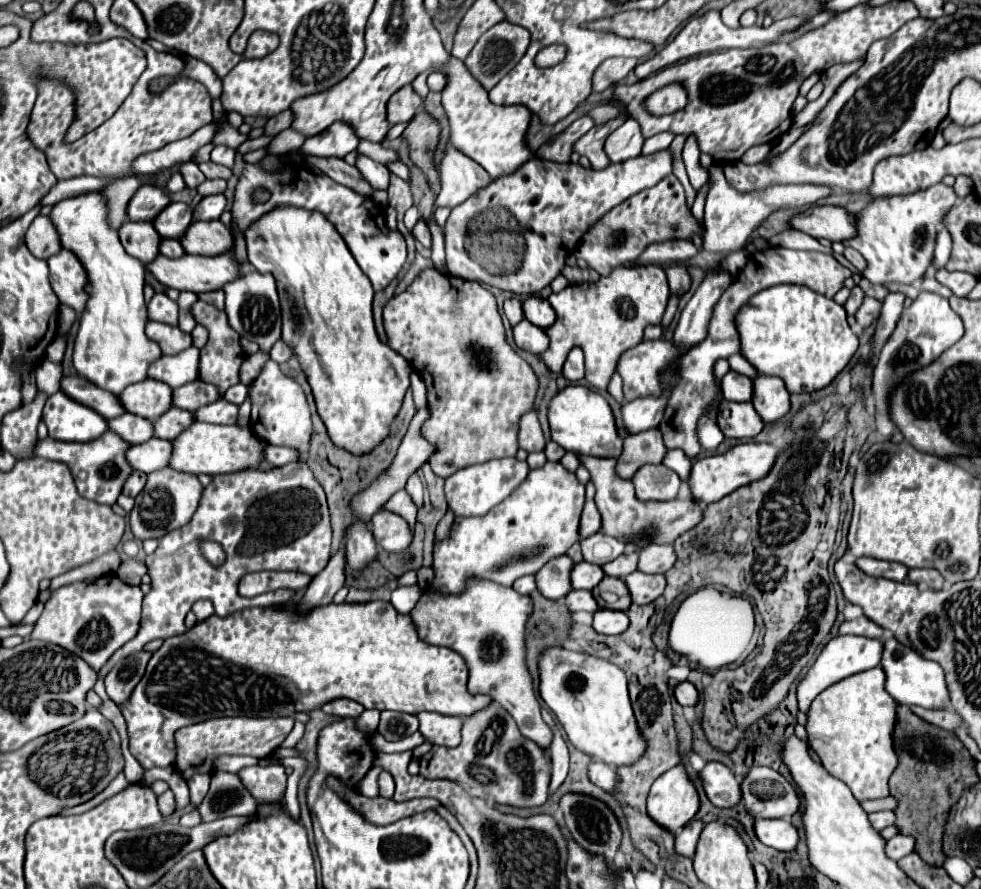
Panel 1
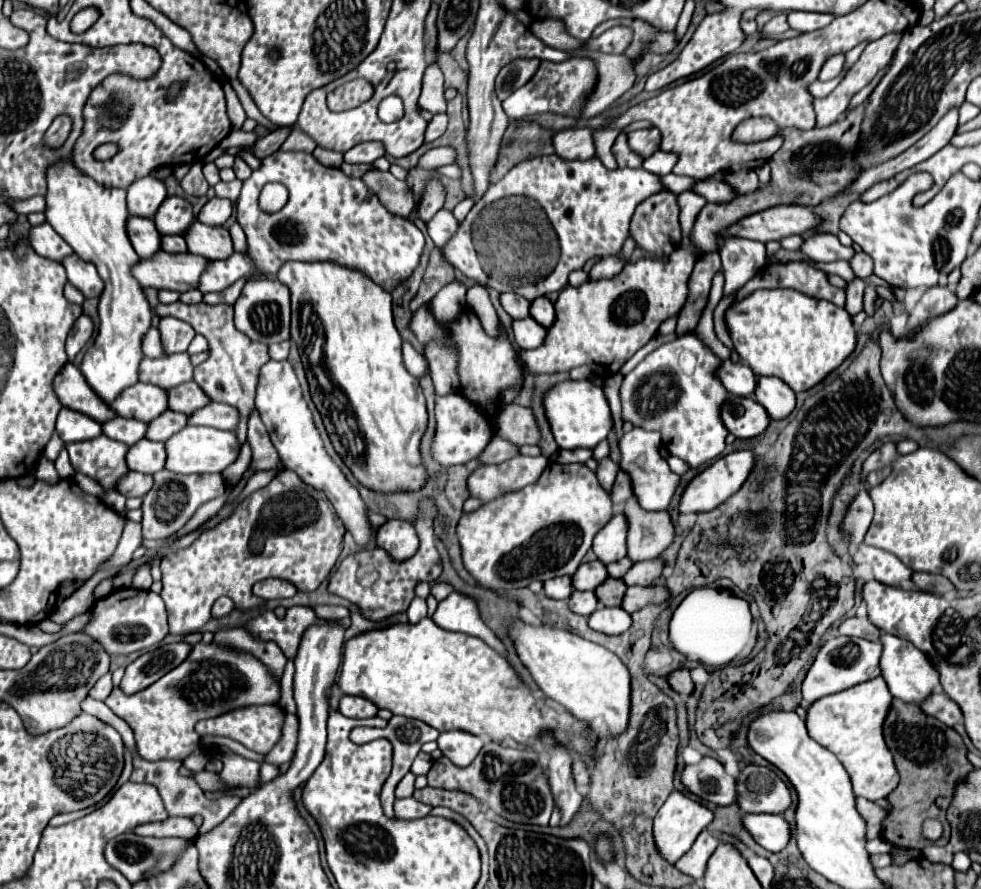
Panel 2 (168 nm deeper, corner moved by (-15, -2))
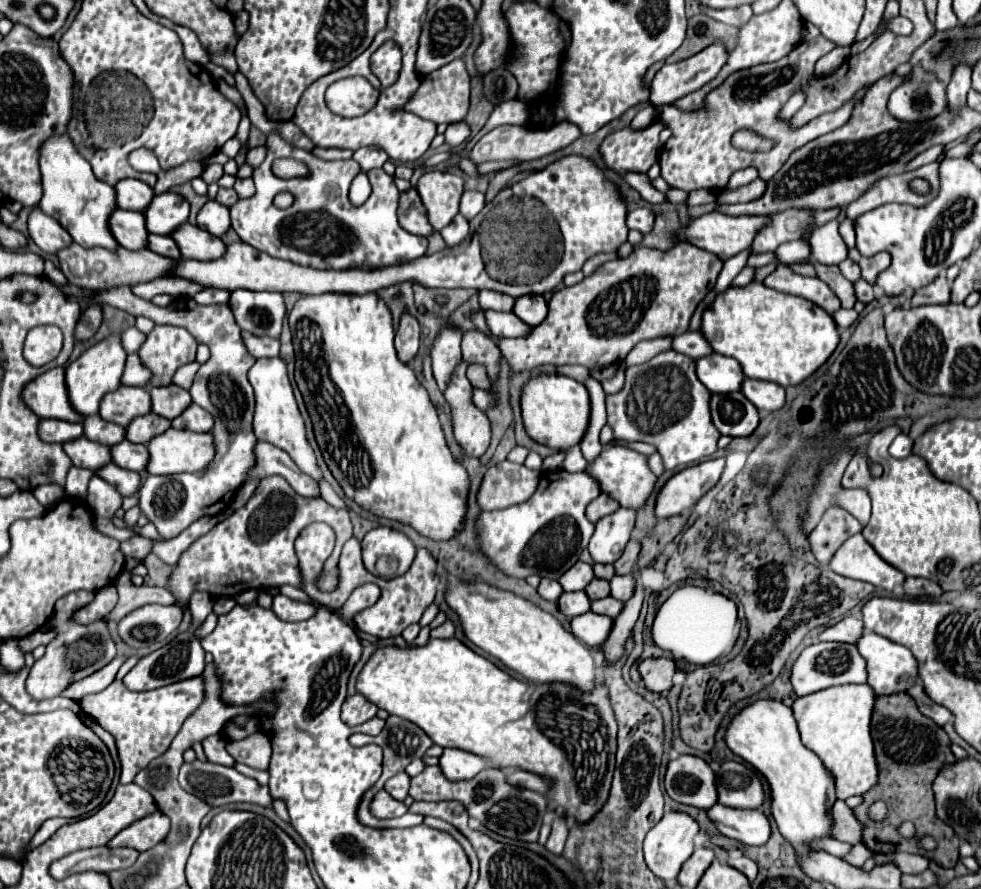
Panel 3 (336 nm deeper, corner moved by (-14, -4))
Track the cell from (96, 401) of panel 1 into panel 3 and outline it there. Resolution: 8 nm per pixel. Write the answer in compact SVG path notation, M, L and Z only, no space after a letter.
M64 368L46 370L42 376L30 380L30 384L22 390L22 400L38 418L56 418L66 422L84 420L68 402Z

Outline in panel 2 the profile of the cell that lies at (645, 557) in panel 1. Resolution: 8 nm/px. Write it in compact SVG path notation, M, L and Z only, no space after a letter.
M661 558L643 560L643 562L637 562L637 564L623 576L623 582L627 582L627 586L633 586L633 584L649 586L651 582L655 582L657 578L661 578L665 570L667 570L667 564L665 564L665 560L661 560Z

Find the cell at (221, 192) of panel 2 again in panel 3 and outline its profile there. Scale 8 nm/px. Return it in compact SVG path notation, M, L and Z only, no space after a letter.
M220 188L218 194L216 194L216 200L218 200L220 204L224 204L224 206L230 208L232 204L238 202L238 194L236 194L234 188Z

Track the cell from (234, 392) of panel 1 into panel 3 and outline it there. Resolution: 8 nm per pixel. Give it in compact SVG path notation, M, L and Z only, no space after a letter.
M258 442L256 444L256 466L250 472L250 478L266 478L272 474L280 474L288 480L288 484L306 498L320 498L320 488L310 480L310 476L304 476L304 472L282 452L280 448L274 448L272 444Z

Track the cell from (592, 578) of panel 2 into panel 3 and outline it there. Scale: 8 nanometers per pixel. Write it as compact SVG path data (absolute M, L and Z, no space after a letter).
M578 562L568 572L564 572L558 578L558 582L560 582L564 592L574 592L574 590L584 590L590 584L592 578L594 578L592 566L586 564L586 562Z

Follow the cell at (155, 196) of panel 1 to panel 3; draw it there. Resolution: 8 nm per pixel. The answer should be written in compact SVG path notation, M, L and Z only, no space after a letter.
M134 178L118 180L118 186L114 186L114 190L116 190L116 206L122 210L144 212L154 198L154 190L146 186L142 180Z

